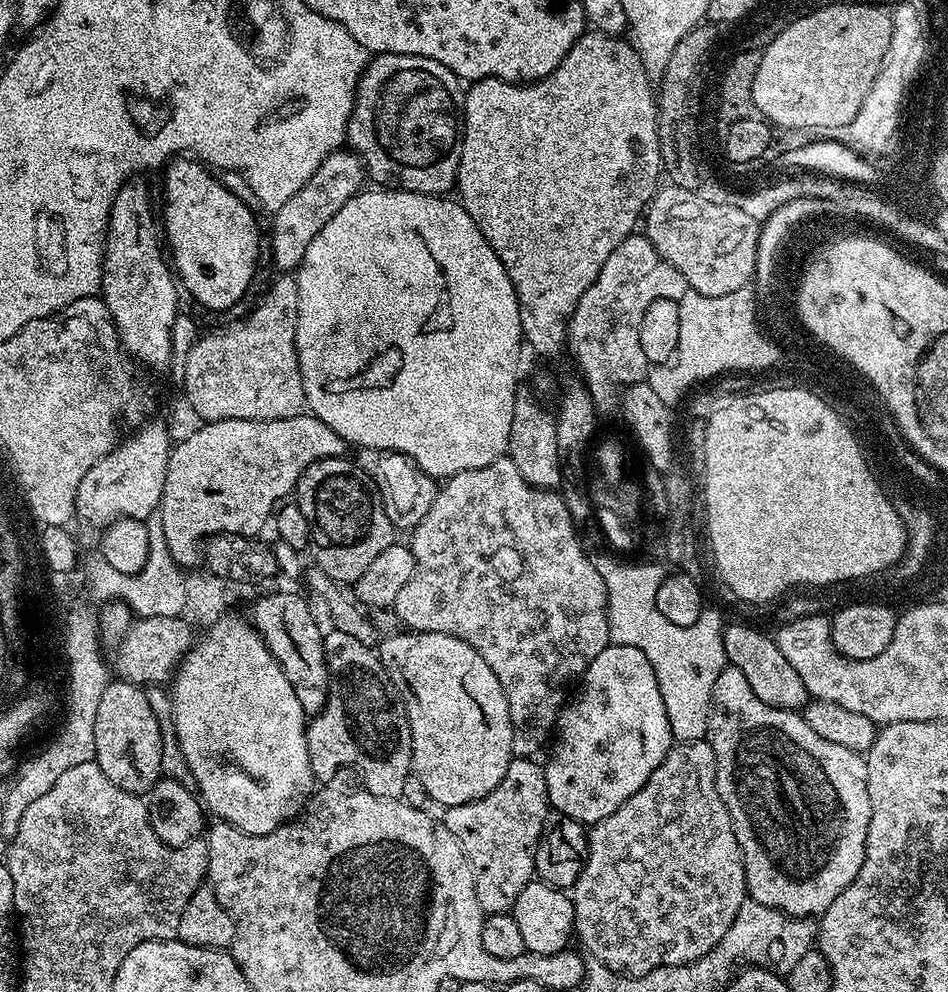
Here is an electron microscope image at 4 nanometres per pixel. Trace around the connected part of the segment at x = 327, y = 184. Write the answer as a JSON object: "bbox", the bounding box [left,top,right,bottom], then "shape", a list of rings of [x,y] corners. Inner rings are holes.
{"bbox":[271,150,366,274],"shape":[[[337,150],[329,154],[307,183],[271,217],[272,219],[272,260],[284,274],[300,267],[306,254],[306,246],[314,242],[318,230],[338,214],[338,210],[350,202],[366,184],[364,164],[360,157],[351,150]]]}

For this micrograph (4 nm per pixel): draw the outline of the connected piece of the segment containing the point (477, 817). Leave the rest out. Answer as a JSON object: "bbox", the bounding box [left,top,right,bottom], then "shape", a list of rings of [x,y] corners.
{"bbox":[442,758,550,914],"shape":[[[513,758],[502,782],[498,782],[490,794],[462,806],[444,808],[442,812],[442,823],[448,827],[450,834],[454,834],[454,838],[458,838],[462,850],[468,855],[478,902],[488,914],[511,910],[518,894],[522,894],[522,890],[534,878],[536,852],[544,833],[544,822],[550,815],[545,769],[536,765],[536,762],[532,758]]]}

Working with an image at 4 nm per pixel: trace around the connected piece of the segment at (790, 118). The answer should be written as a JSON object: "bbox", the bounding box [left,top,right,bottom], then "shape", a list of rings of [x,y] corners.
{"bbox":[754,4,891,129],"shape":[[[868,4],[861,6],[858,10],[829,10],[828,12],[816,12],[815,18],[801,21],[801,24],[796,28],[788,28],[784,32],[784,36],[779,36],[776,39],[776,44],[767,52],[768,57],[762,60],[758,66],[758,74],[754,78],[754,102],[758,106],[758,110],[762,110],[764,119],[769,122],[779,120],[779,127],[786,129],[790,124],[804,125],[807,123],[827,122],[839,123],[848,118],[854,110],[854,102],[863,93],[866,86],[866,78],[875,78],[879,74],[880,64],[883,61],[883,55],[887,52],[887,47],[890,44],[891,36],[891,19],[889,16],[884,16],[883,13],[878,13],[873,5]]]}

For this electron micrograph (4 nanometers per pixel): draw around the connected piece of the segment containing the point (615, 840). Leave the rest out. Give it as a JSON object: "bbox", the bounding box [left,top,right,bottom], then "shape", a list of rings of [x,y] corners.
{"bbox":[574,739,748,976],"shape":[[[707,739],[694,740],[691,742],[680,742],[673,746],[666,754],[665,760],[657,770],[651,774],[648,784],[631,796],[624,805],[610,818],[601,820],[590,832],[590,843],[588,845],[588,858],[584,861],[582,874],[574,885],[574,903],[576,905],[575,935],[580,936],[584,943],[583,951],[589,957],[595,958],[599,963],[605,964],[617,976],[645,976],[654,970],[666,967],[678,967],[682,963],[694,963],[708,952],[714,950],[714,946],[730,930],[738,910],[744,904],[748,887],[744,881],[744,855],[740,853],[740,847],[736,841],[736,835],[732,829],[732,819],[722,798],[718,794],[716,785],[716,774],[718,765],[716,755]]]}

